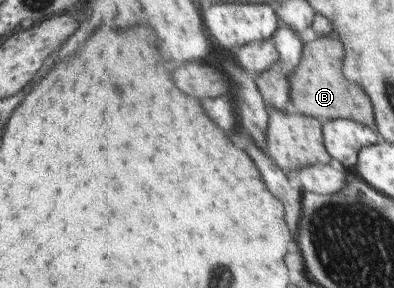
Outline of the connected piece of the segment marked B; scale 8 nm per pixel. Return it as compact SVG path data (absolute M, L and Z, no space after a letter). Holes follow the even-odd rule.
M335 33L325 38L313 35L308 39L297 70L289 76L292 107L305 116L317 118L322 125L337 119L353 119L367 126L377 124L371 98L363 92L361 86L349 82L345 76L345 55L345 45ZM355 88L359 88L357 94Z

